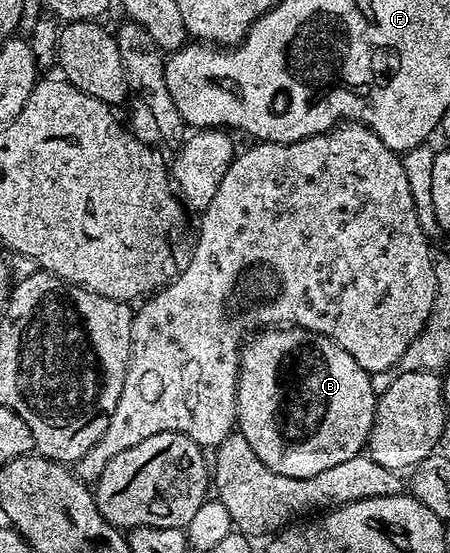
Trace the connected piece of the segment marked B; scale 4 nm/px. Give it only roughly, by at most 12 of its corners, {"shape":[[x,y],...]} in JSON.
{"shape":[[287,324],[240,348],[236,425],[270,472],[367,447],[373,375]]}

